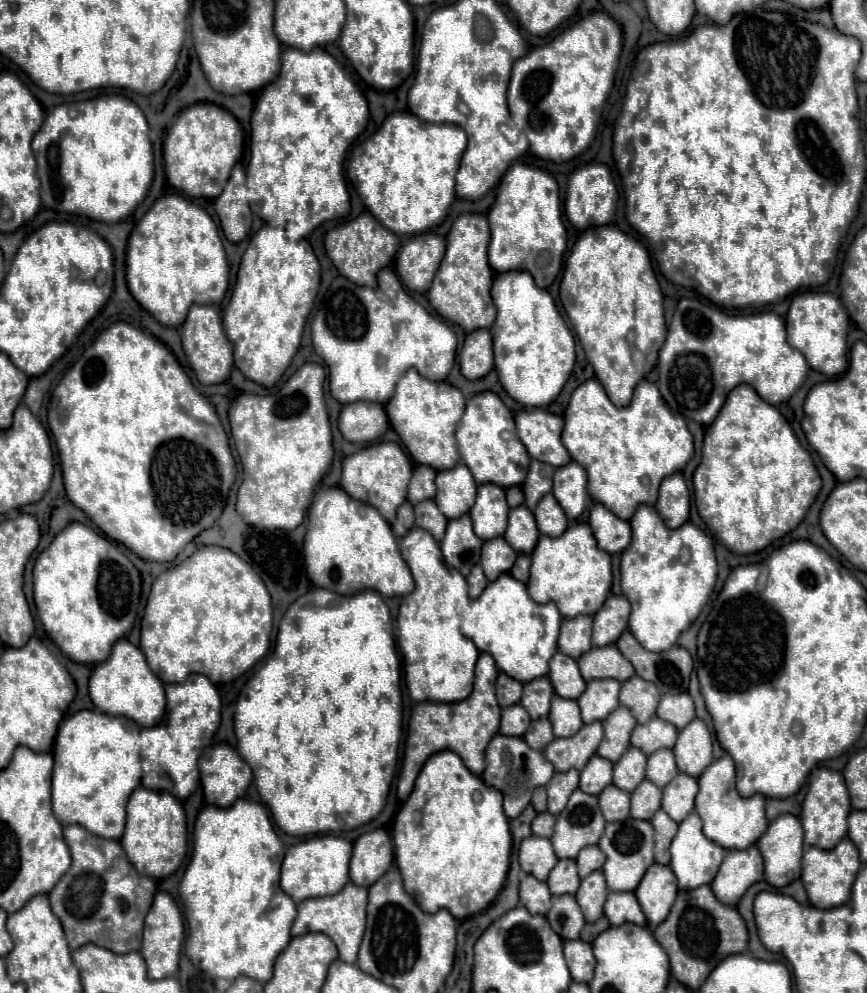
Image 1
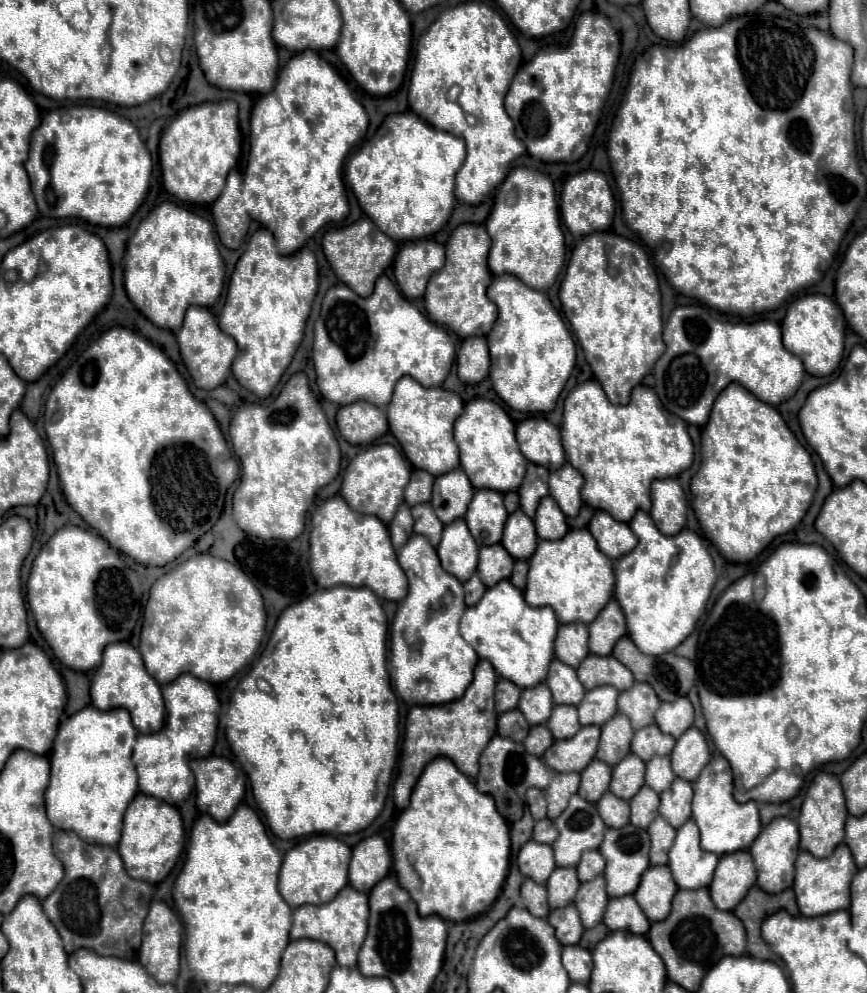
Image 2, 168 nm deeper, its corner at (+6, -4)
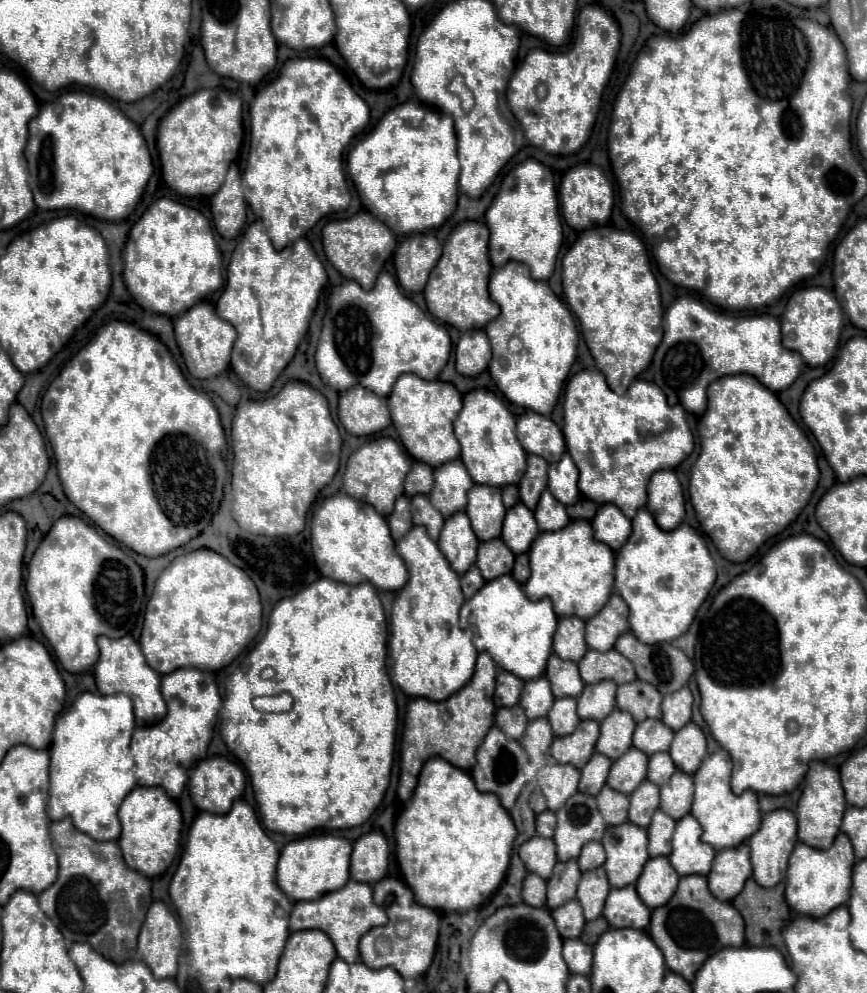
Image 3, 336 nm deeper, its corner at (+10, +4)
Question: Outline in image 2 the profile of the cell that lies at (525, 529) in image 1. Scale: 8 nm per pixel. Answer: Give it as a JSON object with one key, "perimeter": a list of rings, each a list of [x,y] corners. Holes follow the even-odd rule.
{"perimeter":[[[522,509],[514,511],[508,517],[502,545],[514,559],[528,559],[534,553],[538,545],[536,527],[534,527],[534,521],[526,517],[526,513],[522,513]]]}

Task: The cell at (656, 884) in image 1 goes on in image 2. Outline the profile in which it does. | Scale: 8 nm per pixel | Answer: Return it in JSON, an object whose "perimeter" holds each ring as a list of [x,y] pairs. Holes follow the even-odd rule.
{"perimeter":[[[666,865],[650,867],[644,875],[642,881],[634,893],[638,905],[642,905],[642,911],[646,917],[654,921],[662,921],[668,917],[672,909],[672,897],[678,891],[672,873]]]}

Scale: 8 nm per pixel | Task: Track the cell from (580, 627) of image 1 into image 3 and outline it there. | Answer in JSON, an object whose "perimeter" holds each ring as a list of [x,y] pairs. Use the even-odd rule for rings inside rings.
{"perimeter":[[[562,617],[554,633],[554,653],[568,661],[580,661],[588,651],[584,641],[584,621],[580,617]]]}

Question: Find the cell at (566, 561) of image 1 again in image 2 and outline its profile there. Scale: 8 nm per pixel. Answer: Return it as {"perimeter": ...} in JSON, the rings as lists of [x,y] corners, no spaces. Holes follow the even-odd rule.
{"perimeter":[[[572,529],[558,541],[540,541],[528,563],[528,585],[524,589],[526,603],[530,607],[552,607],[560,623],[590,623],[612,597],[612,561],[596,547],[588,529]]]}

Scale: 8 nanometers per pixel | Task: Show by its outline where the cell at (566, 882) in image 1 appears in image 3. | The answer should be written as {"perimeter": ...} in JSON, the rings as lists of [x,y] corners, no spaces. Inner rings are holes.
{"perimeter":[[[576,859],[558,863],[548,881],[548,903],[546,903],[548,909],[556,909],[562,903],[572,901],[576,897],[578,881],[580,881],[580,869]]]}

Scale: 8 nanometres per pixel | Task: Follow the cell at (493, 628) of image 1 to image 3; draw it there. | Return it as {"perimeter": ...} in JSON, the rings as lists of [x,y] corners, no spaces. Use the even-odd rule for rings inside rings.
{"perimeter":[[[502,575],[488,581],[472,599],[468,599],[462,605],[460,617],[472,617],[470,625],[474,627],[476,649],[490,653],[498,667],[522,677],[524,681],[544,675],[558,623],[550,599],[530,601],[512,575]]]}

